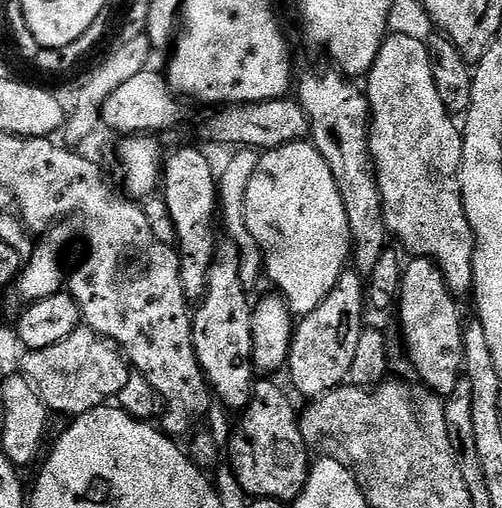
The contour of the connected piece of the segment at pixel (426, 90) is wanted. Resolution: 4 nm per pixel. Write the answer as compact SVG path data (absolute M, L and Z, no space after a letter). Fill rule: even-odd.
M389 33L378 52L376 62L366 75L366 93L372 109L372 133L368 147L372 149L372 162L376 165L376 179L382 192L389 235L395 241L397 238L401 242L397 243L409 255L431 258L438 263L453 295L471 295L476 285L476 239L472 237L472 229L464 211L464 197L460 191L464 135L457 119L448 113L446 105L442 104L438 96L434 72L433 55L427 41Z

